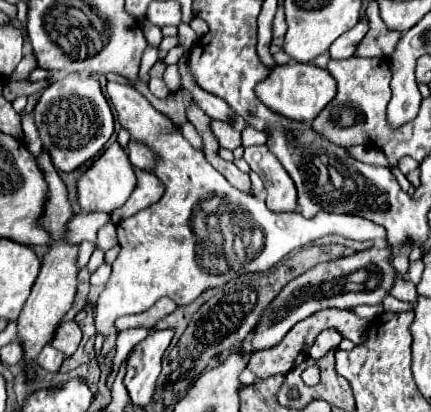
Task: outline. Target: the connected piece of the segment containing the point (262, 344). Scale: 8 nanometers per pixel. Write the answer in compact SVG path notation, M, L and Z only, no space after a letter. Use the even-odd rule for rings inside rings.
M375 245L365 251L357 251L349 257L341 257L335 261L325 261L303 275L289 281L277 297L265 307L265 311L259 315L259 321L251 333L249 339L249 351L263 351L275 347L285 333L301 319L327 309L327 307L339 307L339 309L353 309L357 305L377 305L383 301L383 297L389 293L393 285L393 269L389 265L391 251L385 245ZM363 269L363 277L359 279L355 273Z

